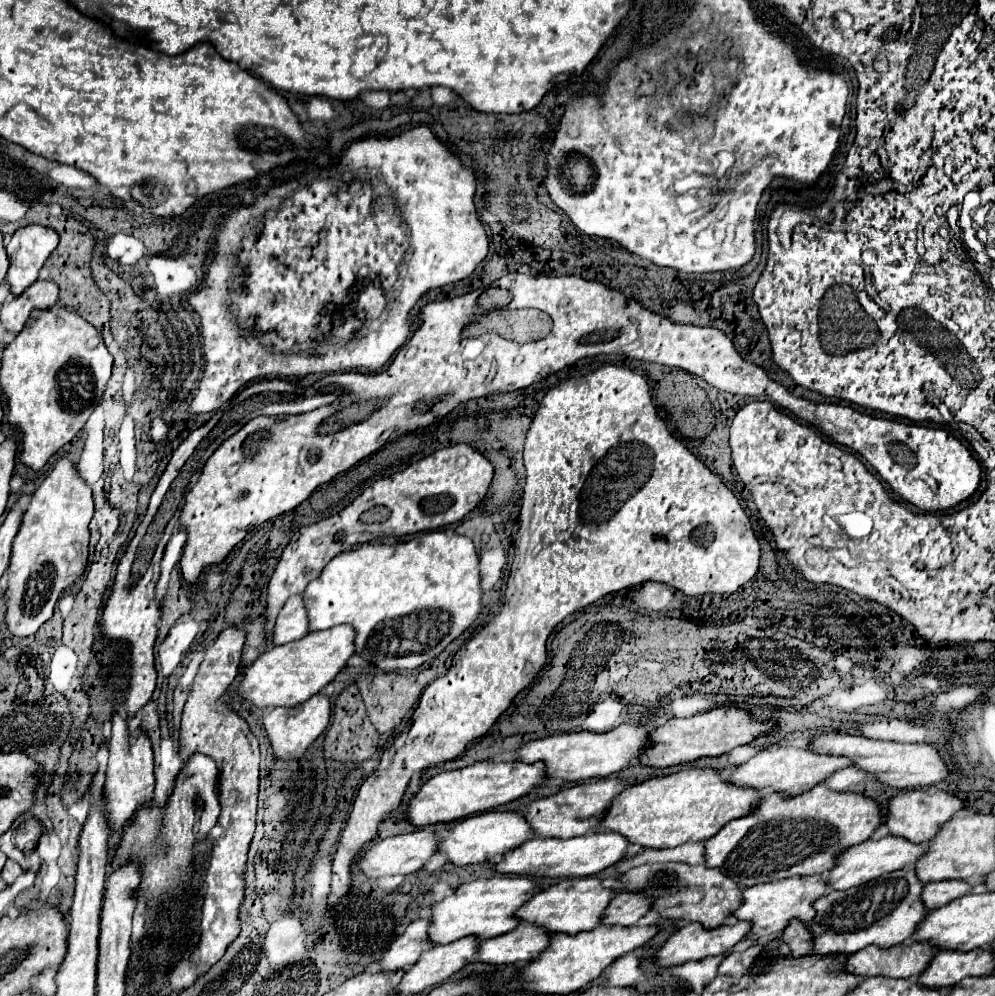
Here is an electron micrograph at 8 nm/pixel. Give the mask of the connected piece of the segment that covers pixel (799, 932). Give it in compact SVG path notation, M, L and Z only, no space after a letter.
M790 920L782 932L782 940L790 946L794 958L808 954L808 948L812 948L812 936L808 936L808 928L800 920Z

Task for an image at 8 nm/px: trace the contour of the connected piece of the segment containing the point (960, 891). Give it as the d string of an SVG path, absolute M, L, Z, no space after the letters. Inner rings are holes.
M948 880L948 882L930 882L930 884L924 884L922 888L922 900L924 900L924 906L928 910L932 908L940 908L942 904L948 904L964 894L970 892L970 884L962 882L962 880Z

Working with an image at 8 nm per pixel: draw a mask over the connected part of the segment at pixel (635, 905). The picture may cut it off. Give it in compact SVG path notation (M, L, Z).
M618 894L606 906L600 924L604 926L634 926L648 912L648 900L640 894Z

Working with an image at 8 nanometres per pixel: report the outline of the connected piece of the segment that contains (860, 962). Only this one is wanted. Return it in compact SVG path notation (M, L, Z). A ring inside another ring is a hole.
M898 944L896 948L864 948L852 956L844 966L856 976L886 976L886 978L916 978L936 952L928 944Z

